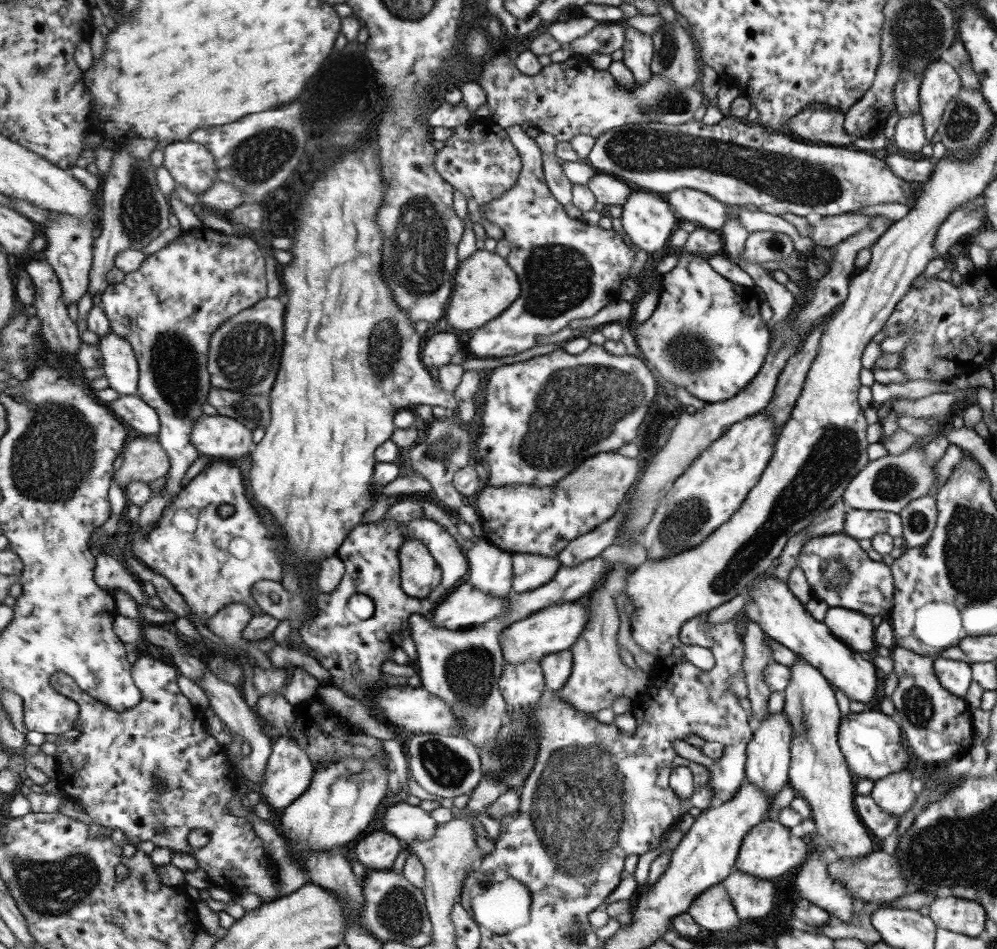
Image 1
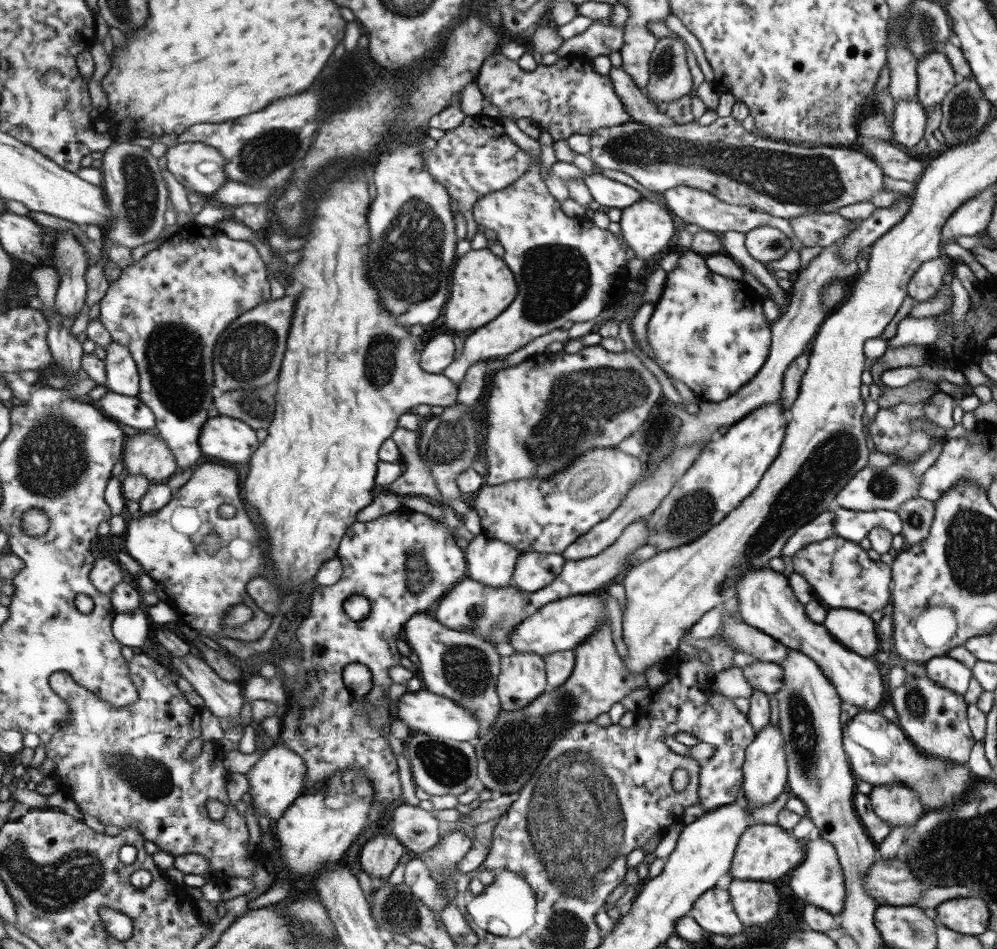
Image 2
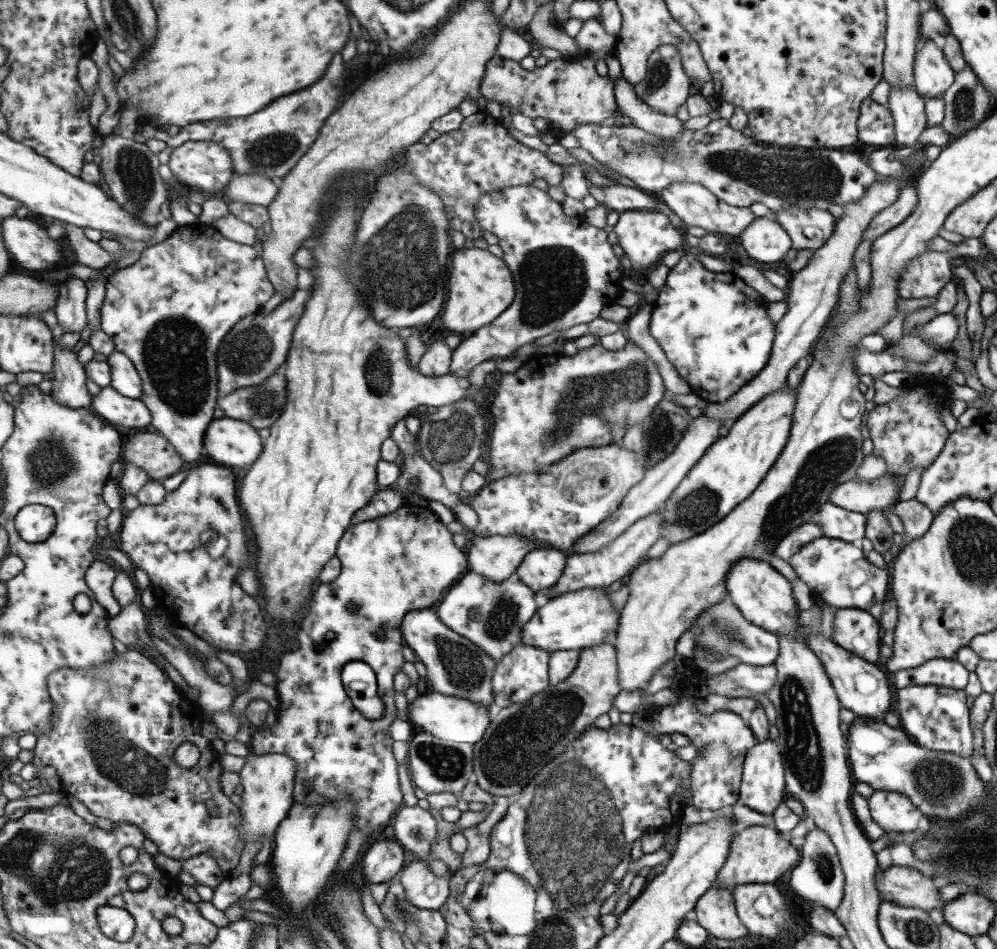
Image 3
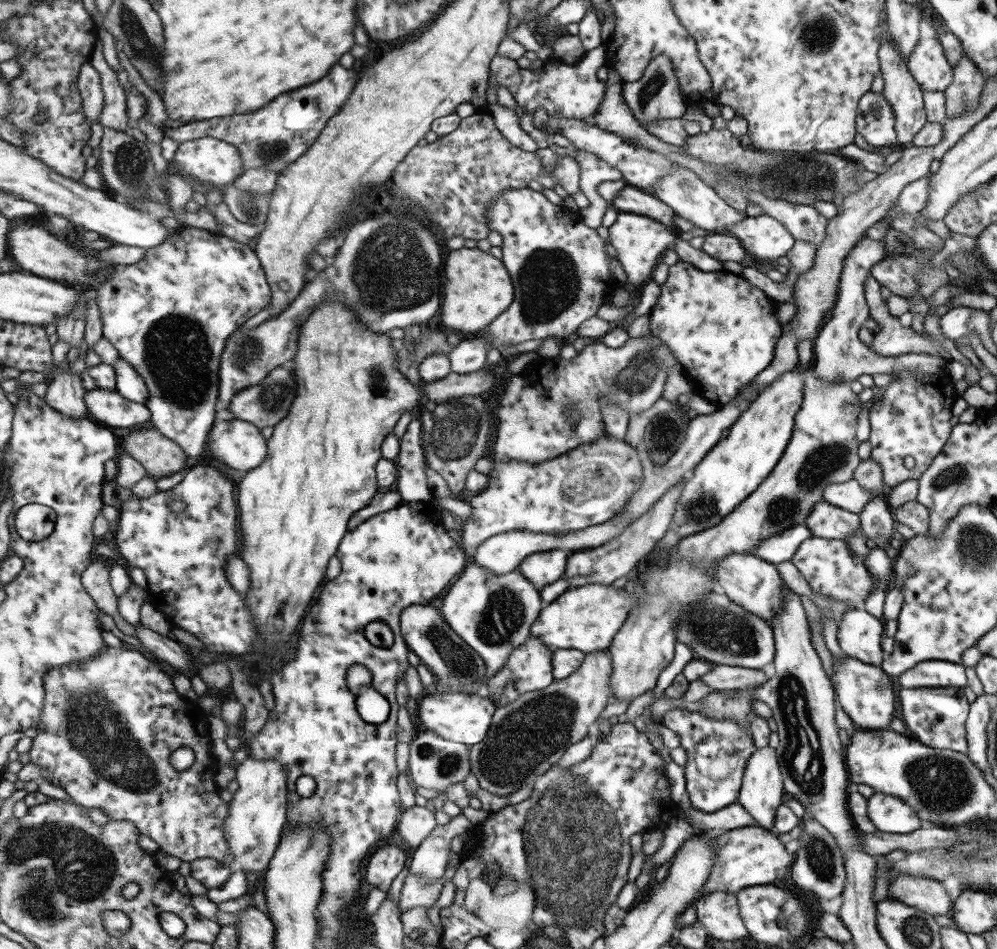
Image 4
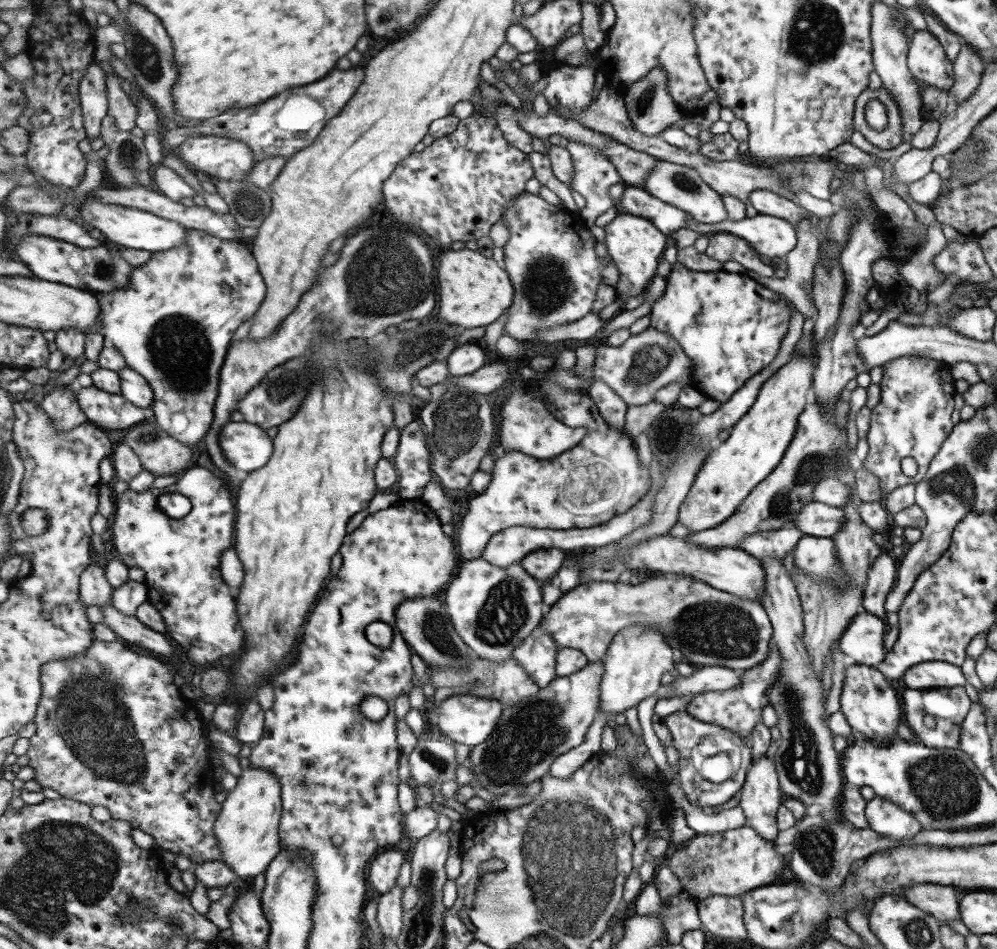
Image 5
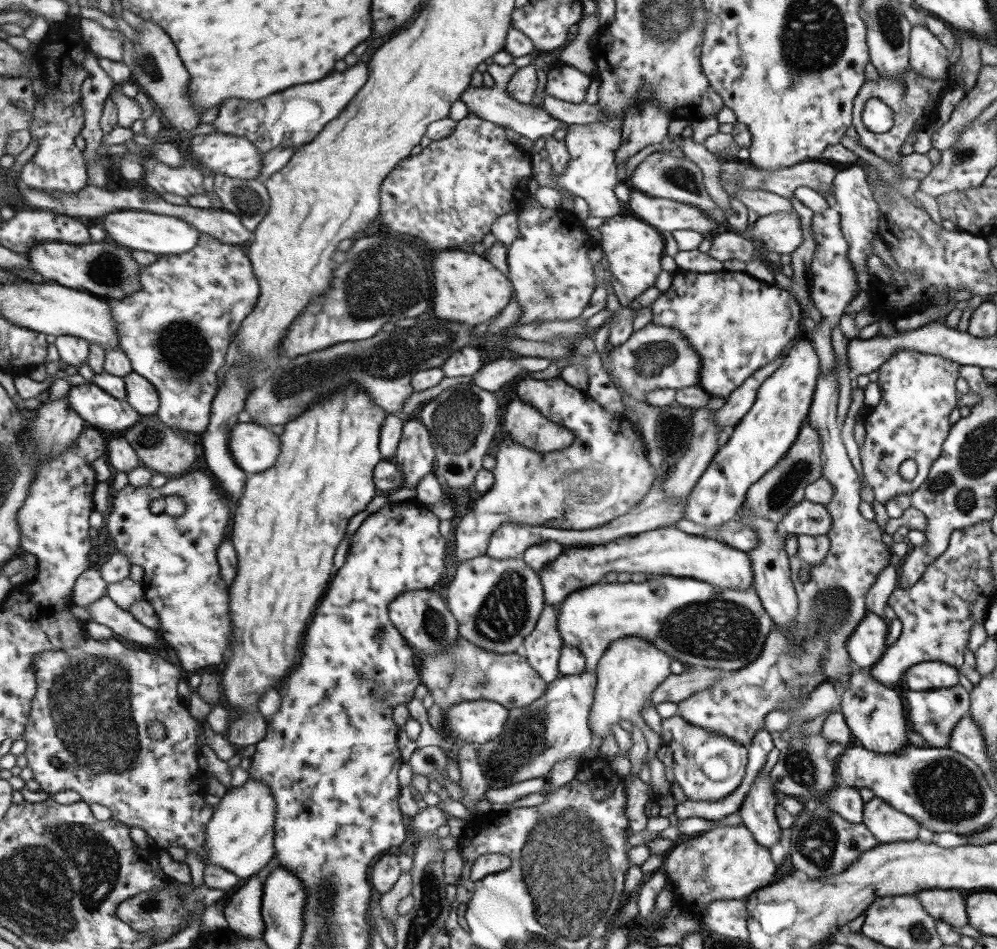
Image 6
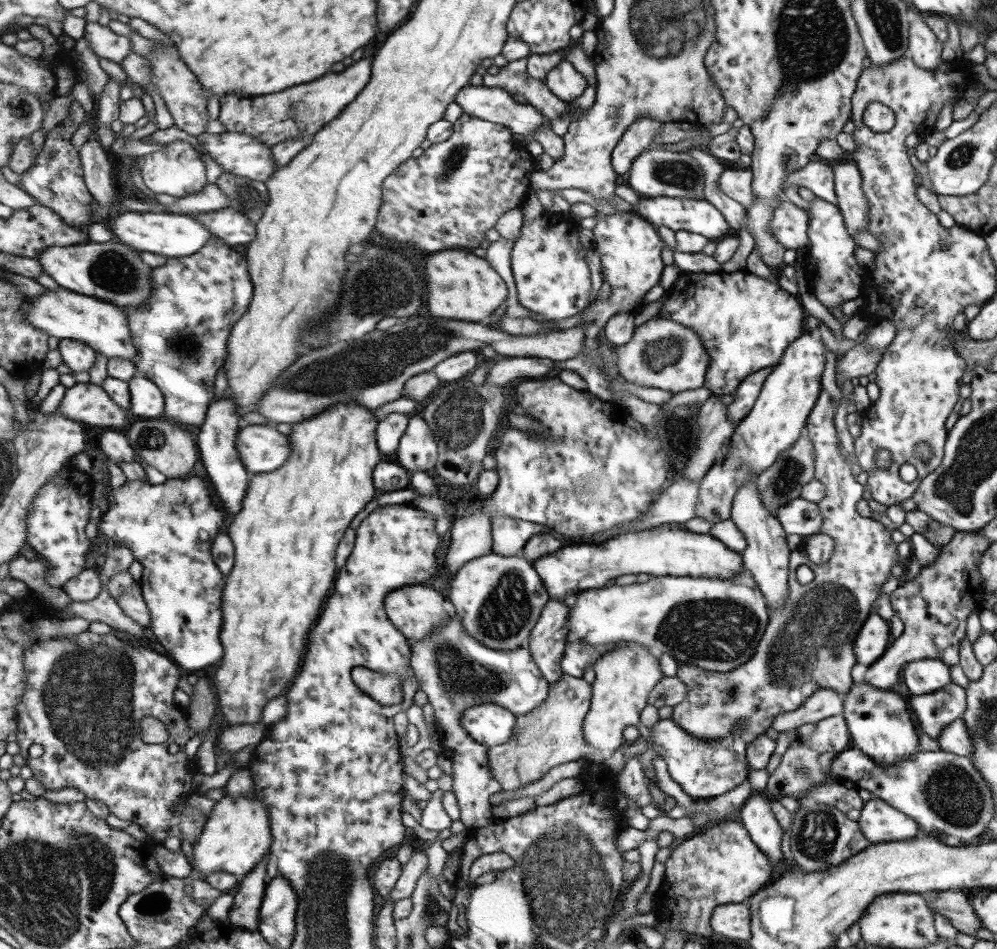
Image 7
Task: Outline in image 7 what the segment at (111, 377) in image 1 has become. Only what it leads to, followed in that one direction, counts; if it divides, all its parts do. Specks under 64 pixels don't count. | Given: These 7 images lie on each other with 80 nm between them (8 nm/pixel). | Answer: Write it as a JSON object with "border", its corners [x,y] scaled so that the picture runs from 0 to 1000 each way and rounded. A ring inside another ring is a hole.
{"border":[[[135,396],[129,403],[131,432],[143,442],[161,442],[165,434],[164,413],[149,397]]]}

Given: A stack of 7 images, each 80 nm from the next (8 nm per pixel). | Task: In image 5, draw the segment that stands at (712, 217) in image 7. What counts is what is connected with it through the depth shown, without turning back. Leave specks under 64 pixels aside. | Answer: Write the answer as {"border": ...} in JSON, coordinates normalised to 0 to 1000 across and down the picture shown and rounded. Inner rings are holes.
{"border":[[[627,195],[618,215],[621,222],[635,224],[635,228],[654,233],[668,248],[685,240],[687,234],[693,231],[684,221],[653,207],[642,196]]]}

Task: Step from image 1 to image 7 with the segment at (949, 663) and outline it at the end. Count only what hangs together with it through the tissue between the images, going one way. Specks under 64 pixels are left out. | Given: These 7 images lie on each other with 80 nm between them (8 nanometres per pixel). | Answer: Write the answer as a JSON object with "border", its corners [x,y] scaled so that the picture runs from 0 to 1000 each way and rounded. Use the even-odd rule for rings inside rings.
{"border":[[[917,695],[911,698],[904,709],[912,732],[932,731],[955,719],[952,703],[943,695]]]}

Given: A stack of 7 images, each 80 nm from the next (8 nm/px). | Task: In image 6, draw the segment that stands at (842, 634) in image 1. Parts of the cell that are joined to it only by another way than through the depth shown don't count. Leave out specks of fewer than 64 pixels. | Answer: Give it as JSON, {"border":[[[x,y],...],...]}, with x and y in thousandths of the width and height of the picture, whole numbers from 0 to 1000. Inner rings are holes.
{"border":[[[869,645],[850,671],[848,685],[851,693],[865,706],[876,702],[891,683],[888,677],[890,653]]]}

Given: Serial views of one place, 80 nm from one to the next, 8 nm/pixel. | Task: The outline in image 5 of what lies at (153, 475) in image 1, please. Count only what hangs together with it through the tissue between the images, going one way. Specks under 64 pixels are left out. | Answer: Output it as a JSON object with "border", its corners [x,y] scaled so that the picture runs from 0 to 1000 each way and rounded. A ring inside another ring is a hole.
{"border":[[[155,445],[136,448],[124,465],[139,479],[144,493],[157,502],[176,501],[186,495],[194,483],[192,471],[172,460]]]}

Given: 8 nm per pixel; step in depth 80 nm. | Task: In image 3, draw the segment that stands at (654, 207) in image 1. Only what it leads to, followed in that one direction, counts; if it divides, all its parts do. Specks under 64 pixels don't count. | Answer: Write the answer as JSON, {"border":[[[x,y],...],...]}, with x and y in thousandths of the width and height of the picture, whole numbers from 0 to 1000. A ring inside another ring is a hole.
{"border":[[[657,220],[622,223],[614,243],[619,248],[619,257],[632,274],[635,294],[643,287],[643,282],[655,280],[661,274],[661,270],[665,270],[669,263],[676,263],[677,268],[681,268],[687,266],[685,261],[689,261],[684,254],[684,244],[671,236],[667,226],[663,226]]]}

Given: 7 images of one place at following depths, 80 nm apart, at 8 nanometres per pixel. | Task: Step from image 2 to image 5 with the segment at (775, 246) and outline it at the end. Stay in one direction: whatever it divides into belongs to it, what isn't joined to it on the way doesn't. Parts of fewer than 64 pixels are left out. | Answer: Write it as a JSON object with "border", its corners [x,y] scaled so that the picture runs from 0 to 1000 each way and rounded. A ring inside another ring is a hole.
{"border":[[[761,224],[752,230],[745,229],[740,233],[729,231],[719,236],[703,236],[693,230],[685,239],[707,248],[733,246],[748,253],[760,269],[771,272],[788,270],[798,256],[798,241],[791,233]]]}

